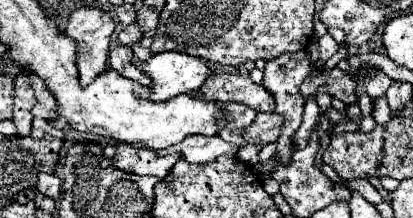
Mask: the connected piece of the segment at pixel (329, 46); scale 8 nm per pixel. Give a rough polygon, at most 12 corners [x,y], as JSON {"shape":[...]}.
{"shape":[[332,35],[320,37],[320,59],[328,59],[340,49]]}

